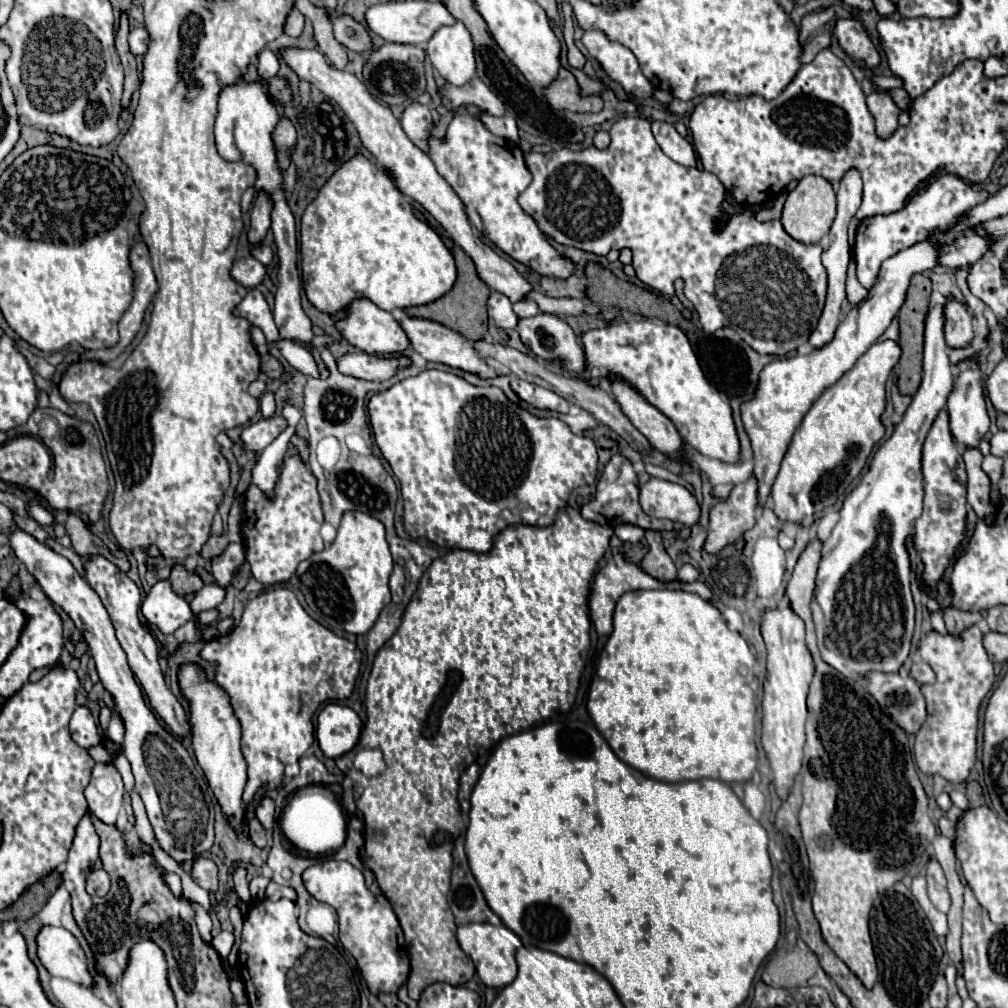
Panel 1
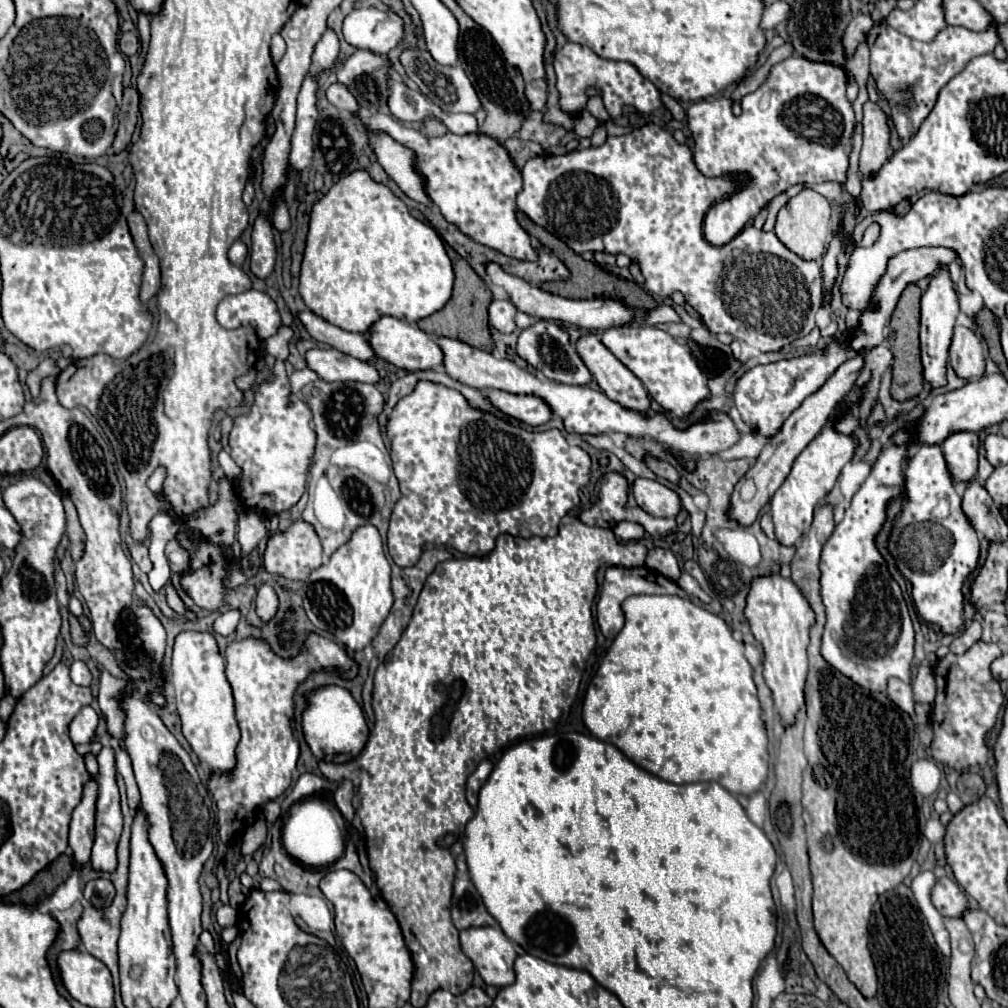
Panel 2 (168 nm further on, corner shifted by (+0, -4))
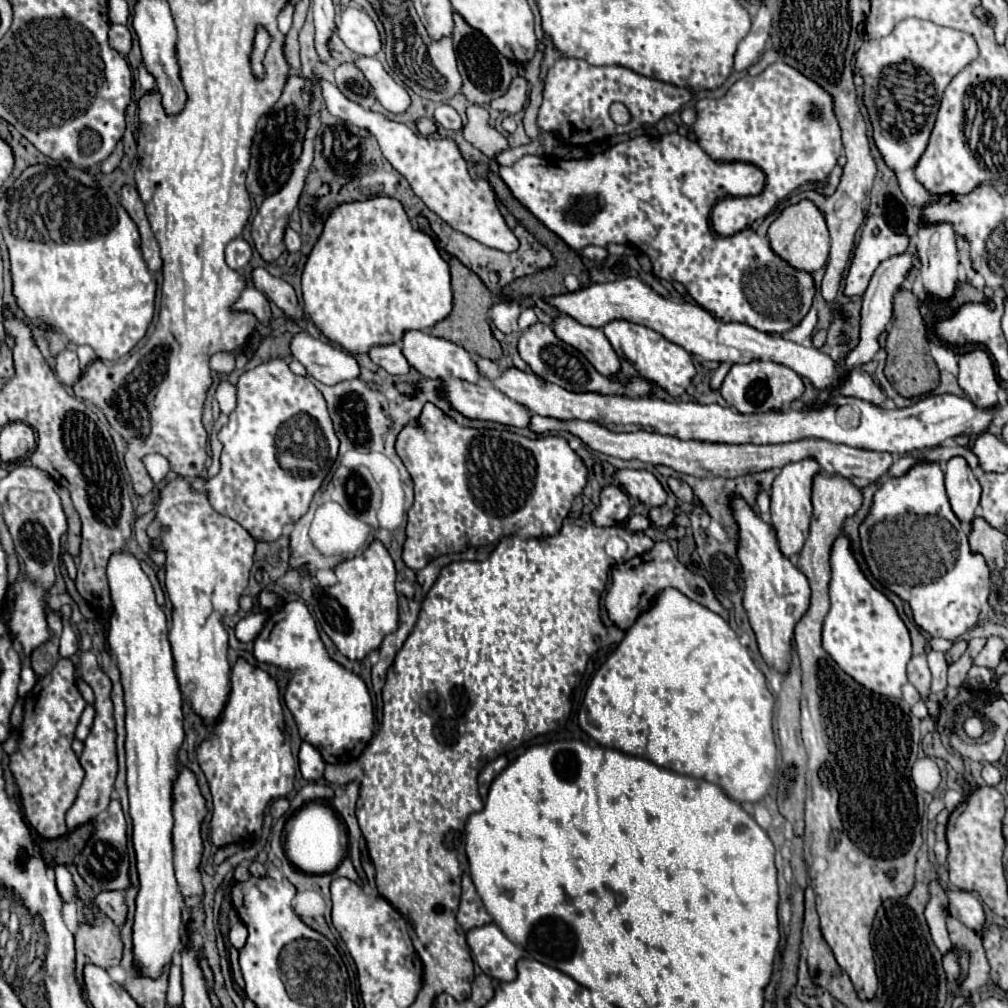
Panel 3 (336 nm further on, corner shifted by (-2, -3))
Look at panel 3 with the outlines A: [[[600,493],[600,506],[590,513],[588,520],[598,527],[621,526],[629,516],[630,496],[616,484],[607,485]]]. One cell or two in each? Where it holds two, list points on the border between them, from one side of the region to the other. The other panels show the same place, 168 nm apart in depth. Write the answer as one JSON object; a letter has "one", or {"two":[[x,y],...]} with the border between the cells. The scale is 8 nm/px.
{"A":"one"}

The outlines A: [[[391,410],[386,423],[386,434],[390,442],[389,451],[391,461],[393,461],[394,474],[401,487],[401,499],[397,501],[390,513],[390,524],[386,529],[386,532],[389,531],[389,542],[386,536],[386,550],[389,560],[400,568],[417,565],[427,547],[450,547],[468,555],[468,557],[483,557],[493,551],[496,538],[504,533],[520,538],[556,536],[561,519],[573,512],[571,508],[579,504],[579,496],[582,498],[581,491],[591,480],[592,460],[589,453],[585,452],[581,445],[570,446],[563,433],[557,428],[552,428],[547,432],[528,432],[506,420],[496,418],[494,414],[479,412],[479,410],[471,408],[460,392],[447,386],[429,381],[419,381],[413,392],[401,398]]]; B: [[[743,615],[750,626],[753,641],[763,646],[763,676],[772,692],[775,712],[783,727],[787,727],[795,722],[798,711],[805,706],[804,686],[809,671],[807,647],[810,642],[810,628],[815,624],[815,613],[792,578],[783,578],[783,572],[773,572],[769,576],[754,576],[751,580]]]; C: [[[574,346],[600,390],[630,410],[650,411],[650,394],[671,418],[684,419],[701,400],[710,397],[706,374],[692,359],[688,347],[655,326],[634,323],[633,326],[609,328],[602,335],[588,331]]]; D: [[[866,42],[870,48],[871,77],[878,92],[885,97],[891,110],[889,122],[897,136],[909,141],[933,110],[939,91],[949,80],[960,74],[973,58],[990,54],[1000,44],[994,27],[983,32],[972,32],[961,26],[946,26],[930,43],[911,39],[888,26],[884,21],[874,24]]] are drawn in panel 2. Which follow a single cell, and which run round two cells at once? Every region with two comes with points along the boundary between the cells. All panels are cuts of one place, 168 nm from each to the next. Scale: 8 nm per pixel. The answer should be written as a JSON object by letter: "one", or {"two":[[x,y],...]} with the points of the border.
{"A":"one","B":"one","C":{"two":[[600,335],[600,341],[640,381],[648,394]]},"D":"one"}

